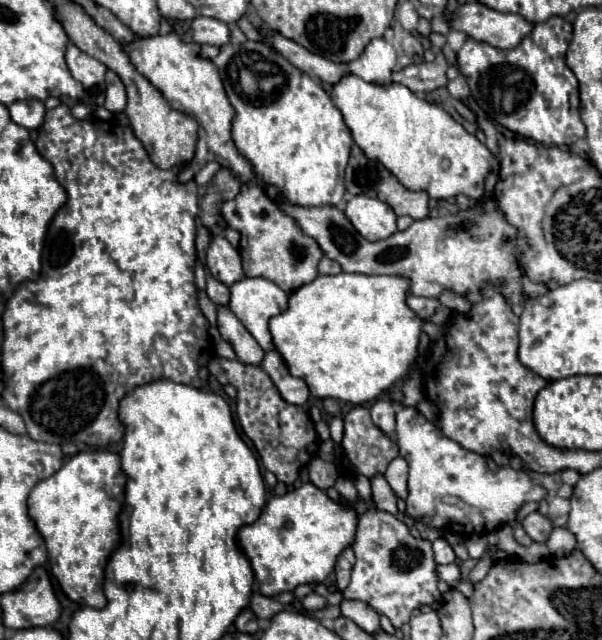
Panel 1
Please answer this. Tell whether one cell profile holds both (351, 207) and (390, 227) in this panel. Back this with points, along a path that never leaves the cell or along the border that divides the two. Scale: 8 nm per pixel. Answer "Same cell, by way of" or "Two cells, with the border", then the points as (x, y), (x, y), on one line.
Same cell, by way of (388, 222)

